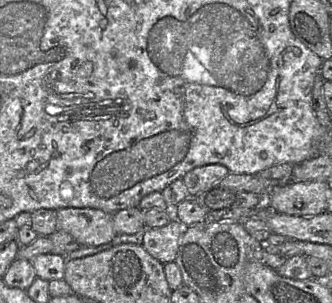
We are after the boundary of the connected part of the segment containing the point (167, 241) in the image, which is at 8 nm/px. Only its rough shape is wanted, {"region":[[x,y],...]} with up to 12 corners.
{"region":[[173,218],[146,228],[141,246],[161,263],[175,260],[188,226]]}

